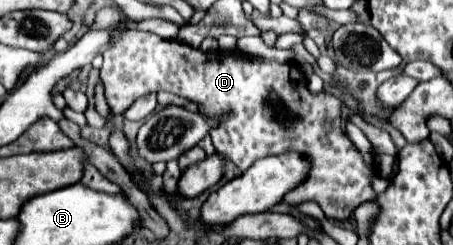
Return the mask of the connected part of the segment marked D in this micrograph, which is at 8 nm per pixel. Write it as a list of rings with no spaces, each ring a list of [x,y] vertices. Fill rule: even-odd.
[[[135,29],[127,31],[127,33],[123,33],[123,35],[115,35],[113,47],[107,49],[107,55],[103,55],[103,57],[105,57],[105,61],[103,61],[103,67],[101,67],[101,83],[103,83],[103,89],[105,89],[107,105],[111,107],[111,113],[113,113],[113,115],[123,115],[123,113],[133,105],[133,101],[135,101],[139,95],[169,91],[169,93],[175,93],[175,95],[179,95],[179,97],[187,97],[187,99],[195,101],[195,103],[199,105],[199,109],[205,109],[200,110],[200,112],[209,117],[223,116],[223,123],[219,123],[218,127],[213,128],[209,134],[211,139],[213,139],[215,151],[217,151],[219,155],[223,155],[225,159],[229,159],[231,163],[235,163],[241,171],[247,171],[257,159],[263,159],[263,157],[269,157],[269,155],[281,155],[281,153],[287,153],[287,151],[295,151],[295,153],[301,153],[303,157],[307,157],[309,163],[311,163],[309,175],[307,175],[307,179],[305,179],[303,183],[299,183],[299,187],[295,187],[293,191],[289,191],[289,193],[285,195],[285,203],[287,203],[287,205],[299,205],[299,203],[303,203],[303,201],[317,201],[317,203],[321,205],[321,209],[325,211],[327,217],[333,217],[333,219],[347,219],[347,217],[351,215],[351,211],[353,211],[357,205],[375,199],[375,191],[371,189],[371,173],[373,173],[373,169],[363,163],[361,153],[359,153],[359,151],[355,149],[355,145],[351,145],[351,141],[341,133],[341,127],[339,127],[339,123],[341,123],[341,103],[339,103],[339,99],[335,99],[335,97],[329,95],[329,93],[311,93],[311,91],[307,89],[307,79],[305,79],[305,75],[301,73],[301,69],[299,69],[297,63],[289,63],[289,65],[283,63],[283,65],[281,65],[281,63],[277,63],[277,61],[267,61],[267,59],[253,57],[253,55],[239,55],[239,57],[237,57],[237,55],[227,55],[227,53],[203,53],[203,51],[193,49],[193,47],[189,47],[189,45],[183,45],[183,43],[179,43],[179,41],[165,41],[165,39],[161,39],[161,37],[153,35],[153,33],[135,31]]]

